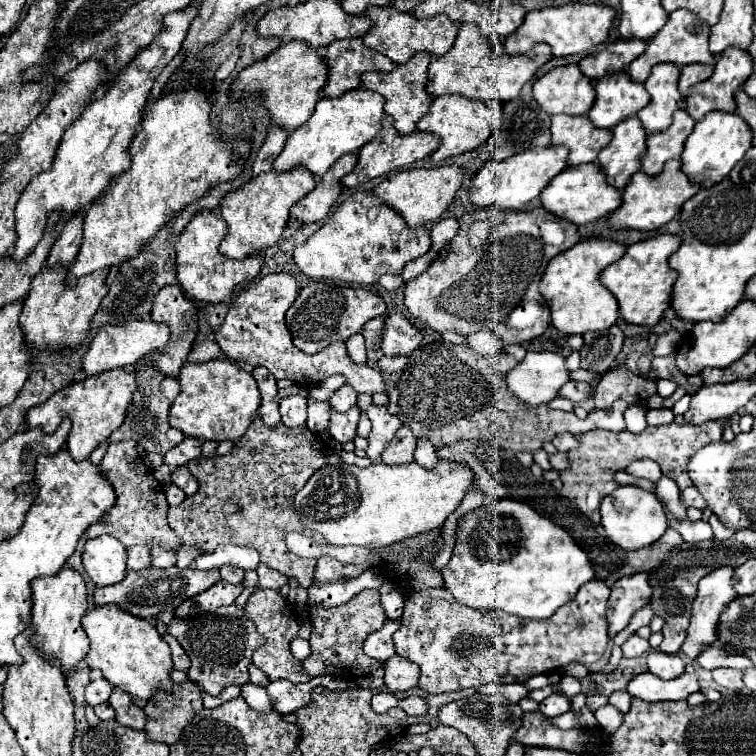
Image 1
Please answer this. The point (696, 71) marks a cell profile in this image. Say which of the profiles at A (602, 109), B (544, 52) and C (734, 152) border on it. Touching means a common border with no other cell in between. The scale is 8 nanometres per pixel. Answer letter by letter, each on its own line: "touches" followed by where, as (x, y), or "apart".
A: apart
B: apart
C: apart

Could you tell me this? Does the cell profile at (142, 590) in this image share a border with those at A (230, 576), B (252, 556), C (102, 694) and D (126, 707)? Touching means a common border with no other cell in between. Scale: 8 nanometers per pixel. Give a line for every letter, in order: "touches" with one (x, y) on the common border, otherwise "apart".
A: touches (219, 572)
B: touches (202, 569)
C: apart
D: apart

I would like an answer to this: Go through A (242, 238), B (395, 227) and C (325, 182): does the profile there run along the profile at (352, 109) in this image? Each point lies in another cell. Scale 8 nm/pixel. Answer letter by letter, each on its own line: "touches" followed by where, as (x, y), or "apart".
A: touches (294, 168)
B: apart
C: touches (335, 162)

